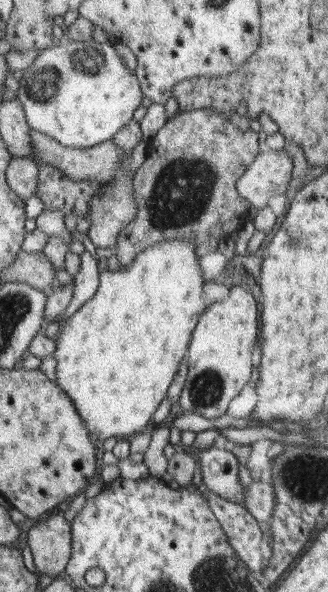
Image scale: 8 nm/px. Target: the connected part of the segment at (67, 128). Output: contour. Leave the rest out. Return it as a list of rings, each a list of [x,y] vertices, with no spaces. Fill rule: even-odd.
[[[67,36],[55,40],[39,53],[19,81],[17,100],[21,102],[28,127],[57,140],[63,147],[85,149],[113,140],[121,127],[133,119],[134,111],[142,103],[143,90],[139,86],[136,72],[130,72],[117,54],[114,43],[68,41]]]

